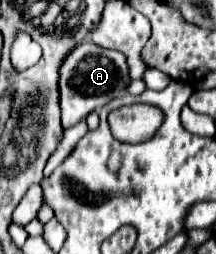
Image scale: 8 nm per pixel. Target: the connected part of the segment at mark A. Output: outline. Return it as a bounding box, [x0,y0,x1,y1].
[59,40,129,128]

